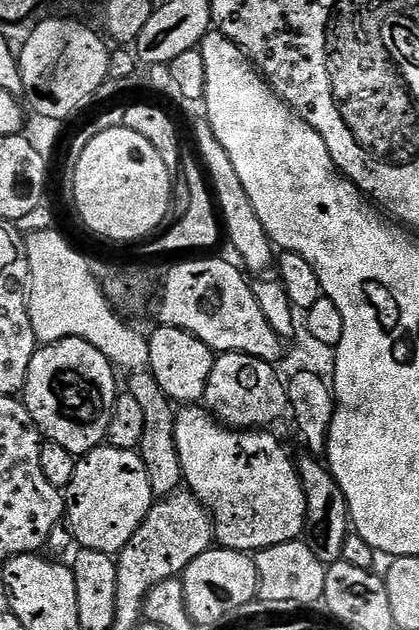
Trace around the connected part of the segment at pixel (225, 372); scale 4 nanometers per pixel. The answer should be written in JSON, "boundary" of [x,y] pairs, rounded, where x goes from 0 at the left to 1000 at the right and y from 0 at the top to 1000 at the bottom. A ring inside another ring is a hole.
{"boundary":[[[532,560],[511,571],[504,583],[504,602],[494,602],[494,621],[484,632],[484,643],[492,651],[530,676],[558,684],[623,684],[668,659],[683,654],[690,643],[690,627],[683,613],[661,600],[661,592],[649,578],[623,573],[587,560]]]}

